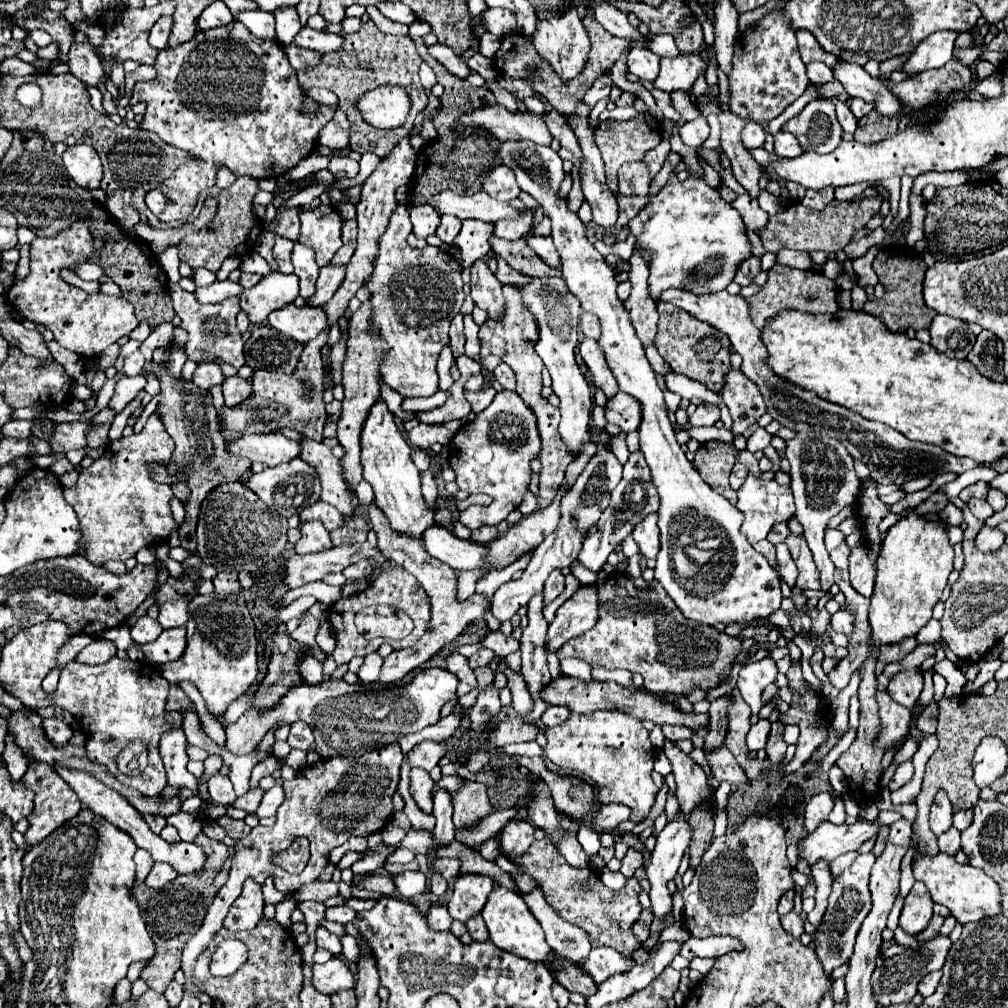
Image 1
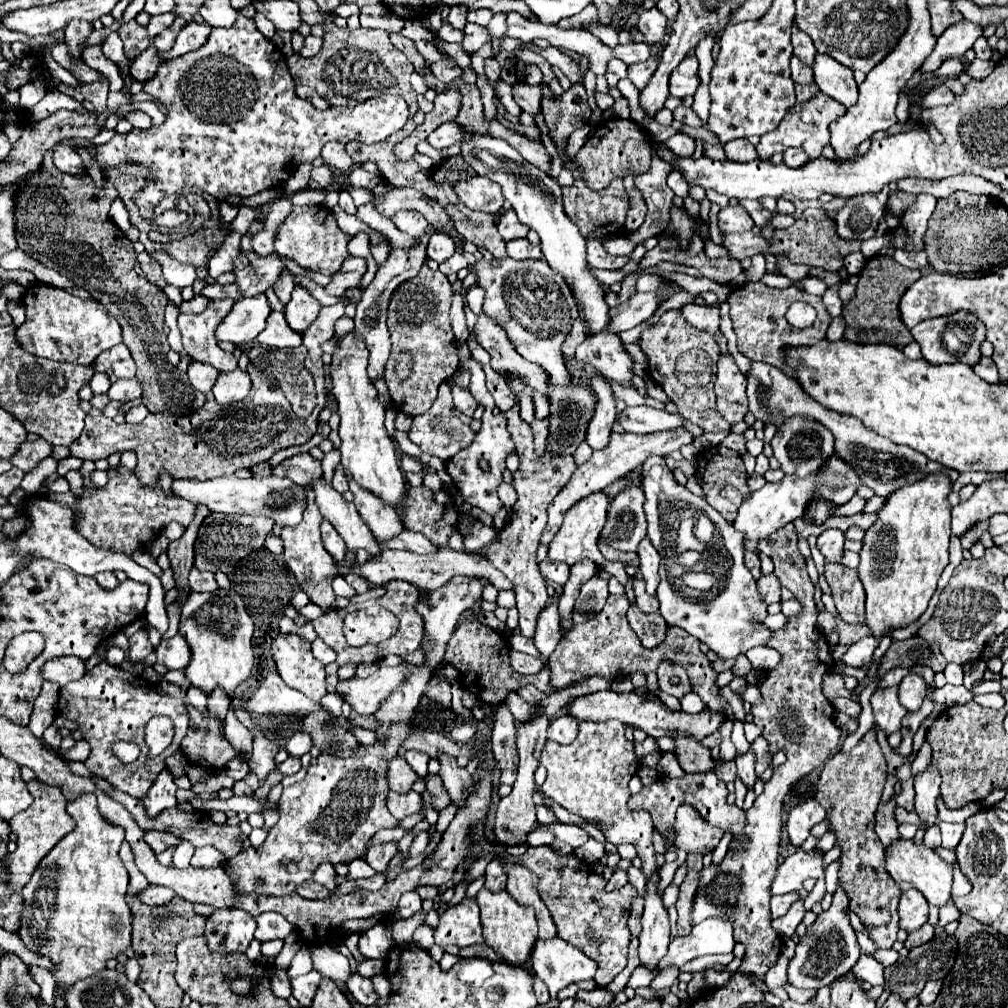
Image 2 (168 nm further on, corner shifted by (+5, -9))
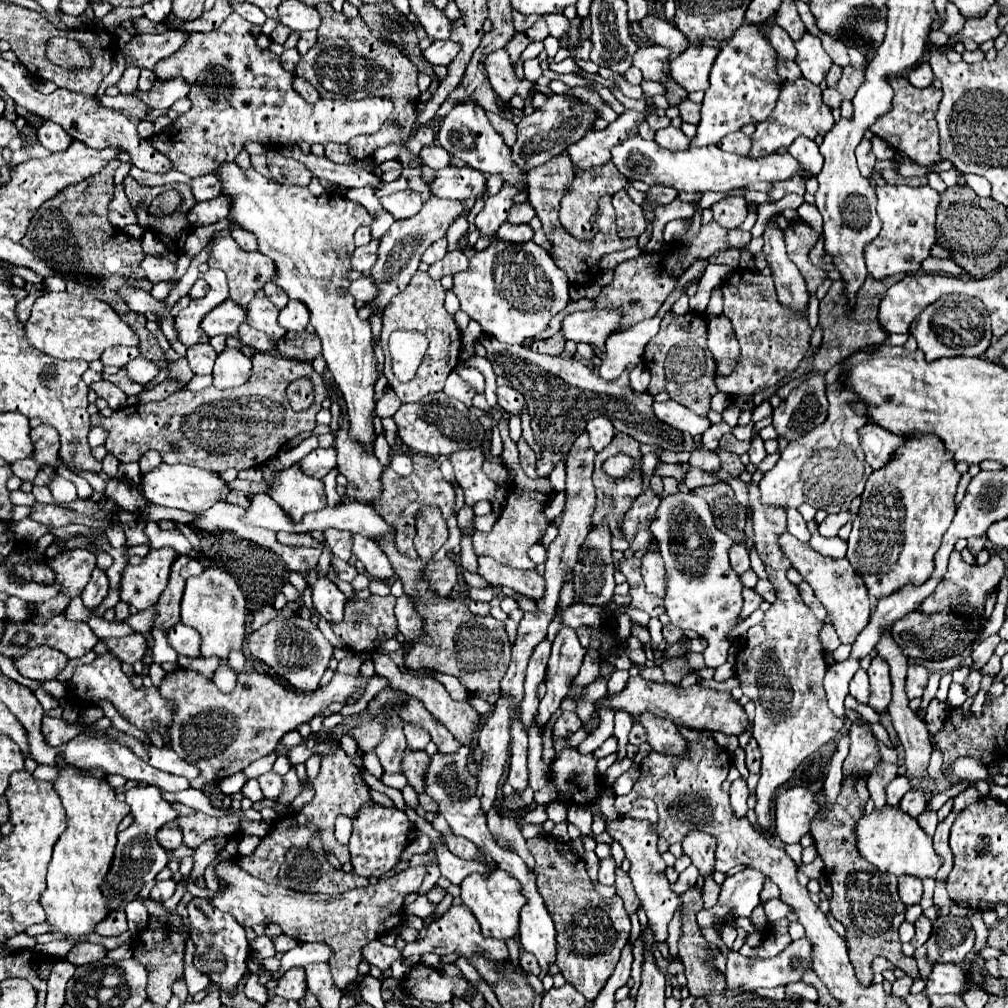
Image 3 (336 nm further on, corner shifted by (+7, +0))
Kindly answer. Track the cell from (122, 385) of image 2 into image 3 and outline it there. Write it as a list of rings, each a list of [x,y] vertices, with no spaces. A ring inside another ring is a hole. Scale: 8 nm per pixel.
[[[137,356],[135,360],[131,360],[131,362],[125,366],[125,372],[127,372],[127,376],[129,376],[133,382],[137,382],[137,384],[147,384],[147,382],[159,372],[159,368],[157,368],[153,362],[149,362],[147,358]]]

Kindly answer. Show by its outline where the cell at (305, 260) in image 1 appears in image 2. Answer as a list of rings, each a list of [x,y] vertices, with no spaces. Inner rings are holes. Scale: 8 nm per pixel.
[[[295,287],[291,301],[285,305],[285,319],[295,333],[303,333],[315,321],[319,311],[321,311],[319,301],[311,297],[307,291]]]

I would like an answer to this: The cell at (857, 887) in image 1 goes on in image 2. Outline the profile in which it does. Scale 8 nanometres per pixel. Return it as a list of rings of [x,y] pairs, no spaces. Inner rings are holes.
[[[839,887],[833,895],[831,909],[823,911],[813,925],[809,925],[807,935],[801,937],[795,949],[795,957],[787,967],[787,983],[797,989],[821,989],[829,985],[833,979],[851,971],[851,967],[859,959],[859,943],[855,939],[853,927],[849,925],[849,917],[845,911],[849,909],[849,899],[845,899],[843,889]]]

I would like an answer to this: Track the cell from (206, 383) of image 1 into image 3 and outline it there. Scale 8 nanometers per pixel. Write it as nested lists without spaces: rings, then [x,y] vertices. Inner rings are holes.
[[[197,344],[187,348],[187,362],[193,374],[211,374],[217,352],[211,344]]]

